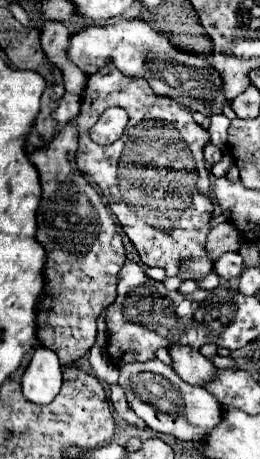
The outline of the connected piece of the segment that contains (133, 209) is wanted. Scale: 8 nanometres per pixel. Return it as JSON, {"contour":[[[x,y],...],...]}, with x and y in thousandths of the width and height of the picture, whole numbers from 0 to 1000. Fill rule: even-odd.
{"contour":[[[412,139],[404,148],[388,148],[381,157],[365,157],[365,161],[350,161],[350,166],[335,170],[335,187],[327,187],[319,205],[312,205],[312,248],[288,257],[288,270],[296,270],[296,279],[304,279],[296,366],[304,366],[312,375],[342,379],[342,383],[365,392],[365,401],[381,401],[388,418],[396,418],[412,444],[419,444],[419,453],[435,458],[435,466],[442,466],[450,479],[465,484],[481,510],[496,514],[496,523],[504,523],[512,536],[527,540],[527,549],[535,549],[535,558],[542,558],[542,571],[565,575],[565,580],[635,584],[642,601],[696,601],[696,606],[765,610],[773,601],[804,597],[804,593],[819,588],[819,566],[804,566],[804,553],[796,553],[796,545],[788,545],[788,523],[796,523],[796,510],[804,510],[804,501],[812,501],[812,475],[819,475],[819,449],[827,449],[827,444],[819,444],[819,431],[812,431],[812,392],[804,392],[804,370],[796,370],[796,357],[788,357],[788,344],[781,344],[781,322],[788,322],[788,314],[804,314],[812,305],[804,305],[804,288],[796,288],[788,279],[773,279],[773,275],[742,261],[735,240],[719,240],[712,231],[681,227],[665,214],[604,214],[604,209],[581,200],[581,192],[565,187],[558,174],[488,170],[488,166],[473,166],[465,157],[450,157],[450,148],[435,148],[435,139]],[[419,231],[465,231],[465,235],[481,235],[481,240],[496,244],[496,270],[488,270],[473,296],[465,296],[450,309],[435,309],[435,314],[419,314],[419,318],[381,318],[381,314],[365,314],[365,309],[342,301],[342,279],[373,266],[373,257],[381,257],[381,253],[396,248],[396,240],[412,240]]]}

